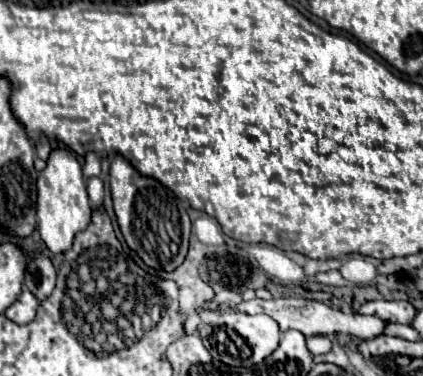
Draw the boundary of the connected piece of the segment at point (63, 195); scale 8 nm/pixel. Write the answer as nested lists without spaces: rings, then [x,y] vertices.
[[[53,147],[45,169],[37,177],[37,223],[41,239],[53,253],[65,253],[77,231],[83,231],[91,221],[91,205],[87,197],[81,163],[75,153],[65,147]]]

